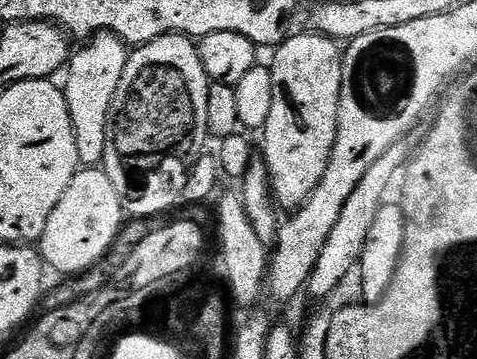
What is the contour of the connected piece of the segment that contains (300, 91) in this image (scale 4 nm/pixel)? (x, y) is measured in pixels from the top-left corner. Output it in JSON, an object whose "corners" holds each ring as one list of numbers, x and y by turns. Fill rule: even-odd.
{"corners":[[308,34,309,36,290,35,288,40,278,44,272,53,273,97,271,115,263,129,265,153,263,159,269,168,271,192,282,209,296,210,309,201,309,196,319,186,331,158,331,150,337,141,337,115,341,101,343,82,343,48,338,41,329,36]]}

